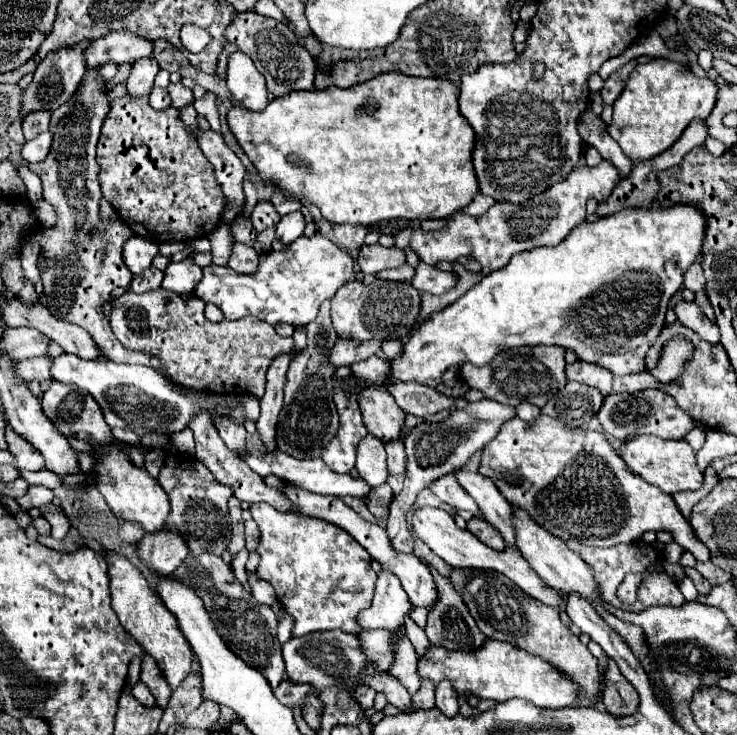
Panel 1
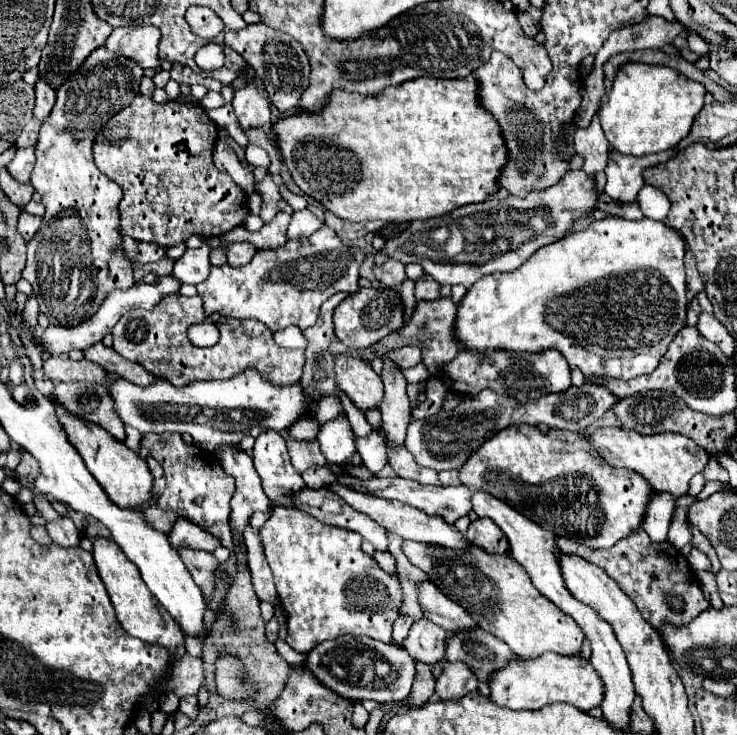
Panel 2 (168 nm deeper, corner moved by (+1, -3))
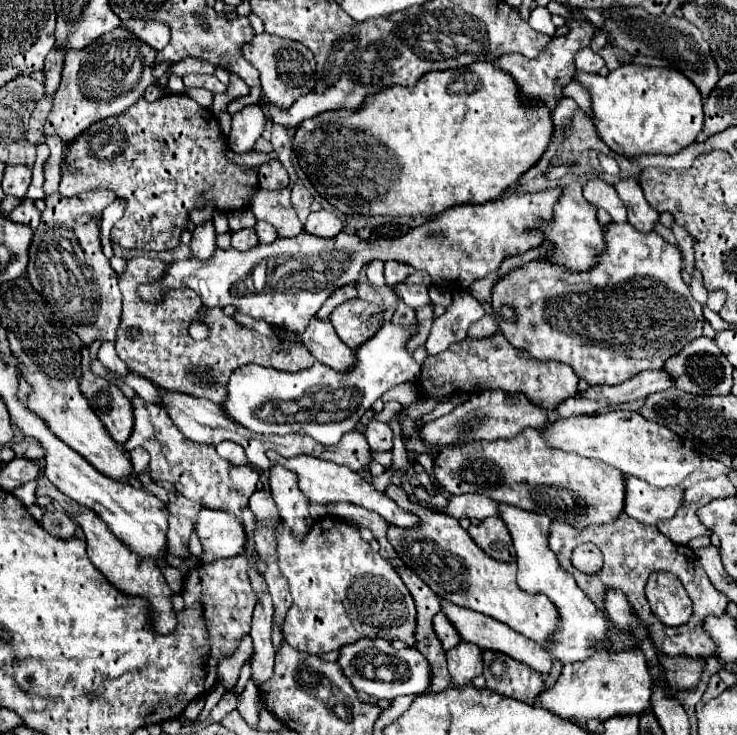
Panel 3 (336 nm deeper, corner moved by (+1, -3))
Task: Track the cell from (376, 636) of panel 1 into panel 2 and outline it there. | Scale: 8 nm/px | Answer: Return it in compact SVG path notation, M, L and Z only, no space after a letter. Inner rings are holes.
M419 619L413 623L413 627L409 629L409 635L403 639L399 647L405 649L415 663L431 665L435 661L443 661L445 635L449 633L437 627L435 623L431 623L429 619Z

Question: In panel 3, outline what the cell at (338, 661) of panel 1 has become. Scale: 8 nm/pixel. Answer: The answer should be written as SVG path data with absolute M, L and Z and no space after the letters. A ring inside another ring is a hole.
M361 639L349 647L341 649L339 665L345 675L349 675L357 691L365 691L375 699L395 699L403 695L421 695L429 691L431 669L425 655L417 649L395 651L385 639Z

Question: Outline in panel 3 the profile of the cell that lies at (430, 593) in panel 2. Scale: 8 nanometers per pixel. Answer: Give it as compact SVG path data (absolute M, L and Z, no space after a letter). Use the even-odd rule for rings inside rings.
M445 599L441 601L441 605L443 605L443 613L445 613L447 619L455 625L455 629L459 631L459 635L461 635L463 641L477 643L481 649L501 651L501 653L505 653L505 655L509 655L509 657L513 657L513 659L517 659L517 661L533 667L533 671L537 671L537 673L543 675L543 677L551 673L551 669L553 669L553 657L551 657L549 651L547 651L543 645L539 645L537 641L531 641L531 639L519 635L517 631L509 629L505 623L501 623L501 621L497 621L497 619L493 619L493 617L487 617L487 615L483 615L483 613L477 613L477 611L471 611L471 609L465 609L465 607L457 607L457 605L453 605L453 603L445 603Z

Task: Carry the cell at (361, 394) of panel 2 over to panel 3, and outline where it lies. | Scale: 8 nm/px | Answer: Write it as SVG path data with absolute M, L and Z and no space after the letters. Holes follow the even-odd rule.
M313 317L299 339L317 361L333 367L335 371L349 371L349 367L353 367L353 349L337 337L331 321Z

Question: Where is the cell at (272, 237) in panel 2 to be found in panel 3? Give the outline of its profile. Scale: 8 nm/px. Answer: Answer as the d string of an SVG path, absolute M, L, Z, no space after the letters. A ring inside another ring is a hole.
M287 187L267 191L259 189L250 203L251 211L257 220L271 223L279 237L293 237L303 231L297 213L291 205L291 191Z

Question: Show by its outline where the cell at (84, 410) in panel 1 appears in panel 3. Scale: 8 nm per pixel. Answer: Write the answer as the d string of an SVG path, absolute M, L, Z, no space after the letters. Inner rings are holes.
M93 373L83 375L81 391L91 401L95 413L103 419L103 425L109 431L109 435L115 439L115 443L123 445L133 431L131 399L125 397L119 387Z

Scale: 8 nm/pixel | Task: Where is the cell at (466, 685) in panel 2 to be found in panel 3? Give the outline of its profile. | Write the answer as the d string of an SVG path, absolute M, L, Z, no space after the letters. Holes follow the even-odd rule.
M461 641L457 647L447 651L447 663L451 681L455 681L459 687L469 685L471 679L483 671L483 651L475 643Z

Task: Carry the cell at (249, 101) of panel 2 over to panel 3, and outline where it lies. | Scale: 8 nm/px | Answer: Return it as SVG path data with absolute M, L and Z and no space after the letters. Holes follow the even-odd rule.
M247 105L233 115L233 127L227 135L229 149L233 153L247 153L255 147L261 131L265 127L265 115L259 105Z

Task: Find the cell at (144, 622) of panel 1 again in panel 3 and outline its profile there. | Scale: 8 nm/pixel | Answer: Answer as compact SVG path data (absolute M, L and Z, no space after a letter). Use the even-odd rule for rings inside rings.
M47 477L37 479L37 495L47 495L53 501L57 501L65 509L65 513L69 513L71 519L75 519L75 523L79 523L83 527L85 539L87 539L87 555L89 555L91 563L109 579L109 583L113 583L115 587L119 587L127 595L141 595L143 599L149 599L151 611L153 611L155 631L157 633L171 633L175 629L175 623L177 623L173 607L171 607L171 595L173 593L171 593L159 565L151 557L135 555L129 547L125 547L123 541L113 537L113 533L109 531L105 521L101 521L101 517L95 515L95 511L89 511L87 507L81 507L79 503L73 503L67 495L61 495L61 491L57 491L57 487L53 487Z

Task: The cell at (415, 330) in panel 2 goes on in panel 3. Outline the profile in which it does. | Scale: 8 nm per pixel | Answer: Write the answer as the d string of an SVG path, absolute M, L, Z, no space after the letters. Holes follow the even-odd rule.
M483 315L483 319L475 321L471 327L469 327L469 337L471 339L479 339L479 337L491 337L499 331L499 325L495 323L493 315Z

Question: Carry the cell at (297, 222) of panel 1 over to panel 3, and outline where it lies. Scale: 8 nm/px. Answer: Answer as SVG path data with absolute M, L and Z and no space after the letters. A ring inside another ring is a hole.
M325 209L311 213L305 223L305 231L317 237L335 237L337 233L341 233L341 229L343 229L341 219Z

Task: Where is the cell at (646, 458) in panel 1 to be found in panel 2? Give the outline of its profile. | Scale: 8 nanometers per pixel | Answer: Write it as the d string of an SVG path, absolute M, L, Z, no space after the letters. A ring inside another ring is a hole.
M613 427L597 429L589 435L589 441L597 449L597 453L611 465L611 467L627 467L643 475L651 487L659 493L669 493L673 497L687 495L689 481L697 471L703 471L709 457L703 447L697 447L685 435L673 433L659 433L659 435L639 435L635 431L621 431Z

